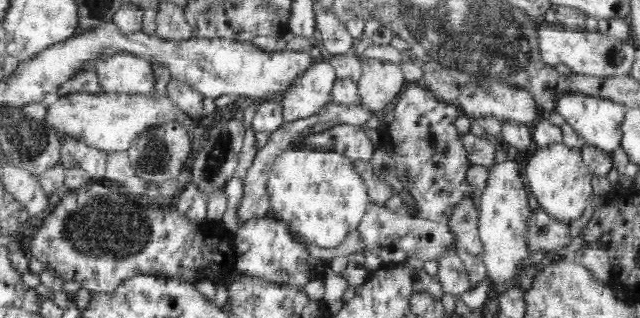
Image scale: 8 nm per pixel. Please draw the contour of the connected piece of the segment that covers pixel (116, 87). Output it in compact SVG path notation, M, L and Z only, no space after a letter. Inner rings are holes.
M127 50L120 52L100 52L90 58L85 65L92 72L96 72L100 90L104 93L150 94L154 88L154 74L151 62Z

